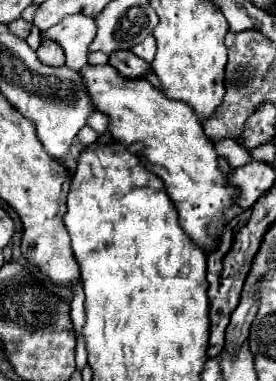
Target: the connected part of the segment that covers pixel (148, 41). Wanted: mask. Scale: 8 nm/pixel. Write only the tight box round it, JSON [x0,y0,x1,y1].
[132,35,156,63]

